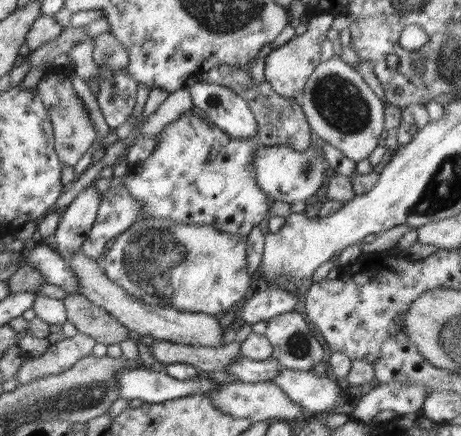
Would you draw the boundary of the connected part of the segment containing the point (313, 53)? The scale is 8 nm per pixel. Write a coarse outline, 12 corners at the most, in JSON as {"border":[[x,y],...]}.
{"border":[[320,14],[308,30],[266,57],[266,82],[299,98],[321,61],[335,17]]}

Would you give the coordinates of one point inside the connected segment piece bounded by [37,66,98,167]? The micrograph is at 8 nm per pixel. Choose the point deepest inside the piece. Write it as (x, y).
(74, 133)

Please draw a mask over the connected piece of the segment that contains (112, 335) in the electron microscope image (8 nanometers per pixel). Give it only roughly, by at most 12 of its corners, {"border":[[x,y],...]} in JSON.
{"border":[[80,294],[62,302],[77,332],[97,343],[133,336],[109,312]]}

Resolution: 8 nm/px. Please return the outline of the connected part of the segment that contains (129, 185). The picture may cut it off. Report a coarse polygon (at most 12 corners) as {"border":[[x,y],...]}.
{"border":[[191,109],[120,179],[138,221],[247,237],[262,146]]}

